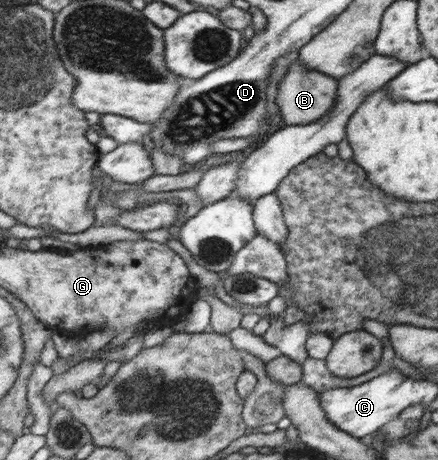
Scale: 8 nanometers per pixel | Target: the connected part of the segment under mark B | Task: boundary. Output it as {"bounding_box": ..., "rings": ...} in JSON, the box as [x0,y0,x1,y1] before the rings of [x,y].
{"bounding_box":[275,60,338,125],"rings":[[[299,60],[293,61],[282,77],[277,82],[275,105],[286,125],[304,125],[315,121],[325,116],[325,112],[329,112],[329,108],[333,108],[336,103],[338,81],[318,71],[309,71]]]}

